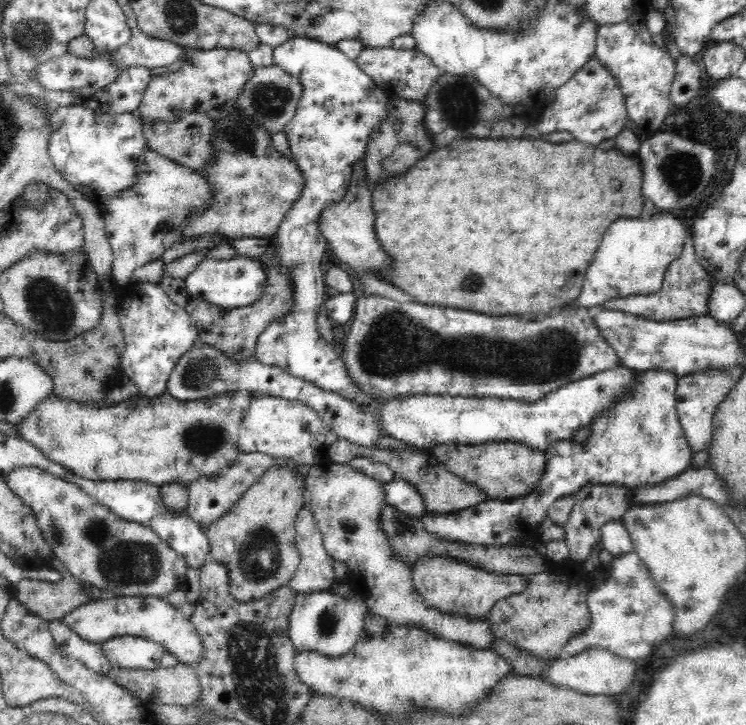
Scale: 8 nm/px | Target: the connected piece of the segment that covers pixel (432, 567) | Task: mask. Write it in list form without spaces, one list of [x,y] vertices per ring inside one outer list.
[[[440,555],[422,557],[411,569],[414,589],[426,605],[440,612],[471,620],[486,619],[496,602],[521,594],[528,586],[522,575],[489,573],[464,561]]]

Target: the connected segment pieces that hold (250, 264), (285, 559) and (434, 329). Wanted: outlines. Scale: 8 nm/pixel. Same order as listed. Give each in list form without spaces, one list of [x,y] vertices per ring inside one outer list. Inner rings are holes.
[[[238,254],[229,260],[206,257],[183,281],[194,298],[223,309],[233,309],[248,306],[262,296],[266,271],[263,262]]]
[[[284,460],[280,465],[265,470],[259,481],[256,481],[249,489],[245,490],[224,516],[218,518],[205,528],[209,542],[209,554],[216,561],[226,567],[230,578],[230,593],[238,602],[254,601],[263,598],[266,594],[277,592],[282,586],[286,586],[289,580],[295,576],[300,559],[295,541],[295,520],[298,510],[307,501],[306,472],[300,465]],[[226,540],[234,542],[234,548],[238,554],[225,554],[222,546]]]
[[[358,295],[354,306],[352,325],[340,357],[342,357],[342,361],[344,361],[346,369],[348,369],[348,375],[352,377],[352,382],[356,383],[356,387],[365,394],[370,395],[370,397],[374,397],[374,399],[380,397],[380,399],[386,399],[387,401],[392,397],[404,398],[424,394],[466,398],[494,397],[532,403],[544,398],[549,393],[555,392],[555,390],[569,382],[621,366],[615,350],[604,340],[602,333],[594,324],[593,311],[585,307],[580,307],[579,309],[570,308],[570,310],[564,308],[564,312],[546,314],[546,316],[541,316],[536,321],[530,320],[530,322],[526,322],[526,320],[520,320],[520,316],[498,316],[496,318],[496,316],[488,316],[488,314],[476,314],[476,312],[470,312],[470,310],[466,312],[466,310],[452,310],[452,308],[436,308],[436,306],[422,306],[422,304],[416,304],[416,302],[408,304],[408,302],[402,303],[379,296]]]

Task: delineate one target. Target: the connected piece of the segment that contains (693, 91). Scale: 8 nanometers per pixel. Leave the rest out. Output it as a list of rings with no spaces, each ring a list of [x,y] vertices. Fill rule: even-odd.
[[[675,55],[675,59],[675,79],[671,84],[669,99],[674,106],[684,106],[692,102],[700,90],[700,70],[692,56]]]

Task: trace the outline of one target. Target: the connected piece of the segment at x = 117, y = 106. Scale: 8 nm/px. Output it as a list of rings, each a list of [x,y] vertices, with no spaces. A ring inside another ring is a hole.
[[[129,66],[128,70],[121,72],[116,82],[108,84],[105,89],[92,94],[98,100],[98,111],[104,114],[136,114],[143,91],[153,77],[151,69],[140,66]]]

